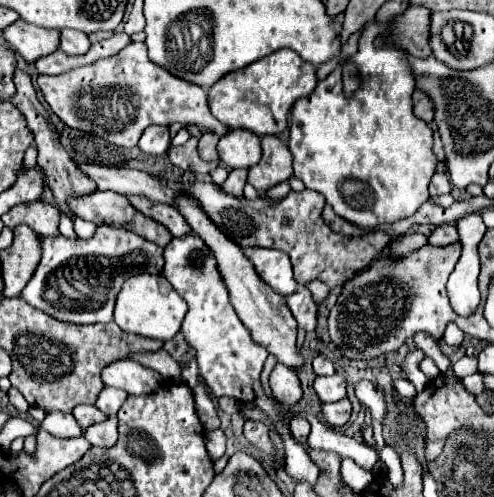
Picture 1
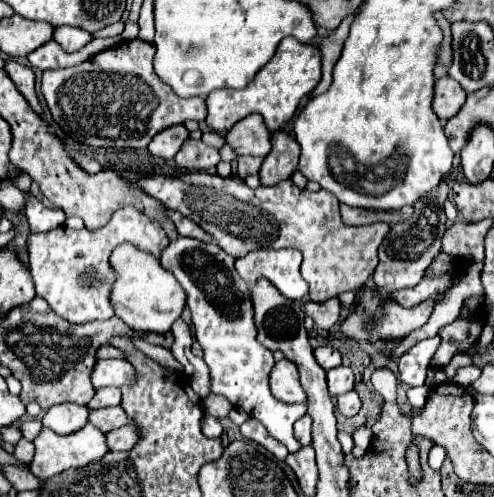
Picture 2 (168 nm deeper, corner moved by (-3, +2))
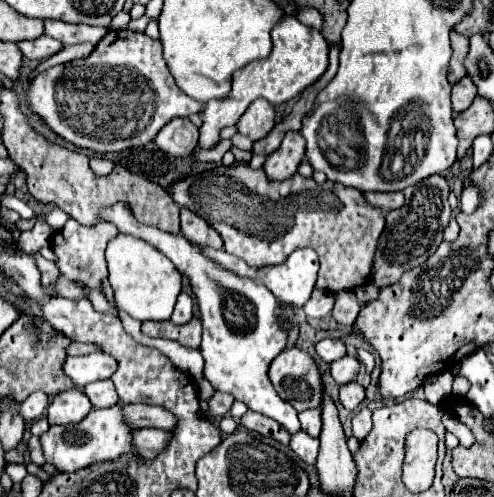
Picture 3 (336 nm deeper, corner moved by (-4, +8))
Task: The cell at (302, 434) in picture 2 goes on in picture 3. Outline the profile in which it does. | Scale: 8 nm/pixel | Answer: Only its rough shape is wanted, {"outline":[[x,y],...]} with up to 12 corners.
{"outline":[[321,410],[301,412],[301,430],[317,438],[321,434]]}

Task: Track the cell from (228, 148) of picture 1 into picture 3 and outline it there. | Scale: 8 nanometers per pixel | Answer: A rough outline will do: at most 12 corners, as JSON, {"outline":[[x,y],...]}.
{"outline":[[259,98],[239,118],[241,134],[253,142],[275,126],[275,110]]}

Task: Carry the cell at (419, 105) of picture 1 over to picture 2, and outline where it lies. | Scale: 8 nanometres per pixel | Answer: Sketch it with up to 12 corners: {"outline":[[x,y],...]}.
{"outline":[[452,78],[434,84],[432,110],[446,122],[468,94]]}

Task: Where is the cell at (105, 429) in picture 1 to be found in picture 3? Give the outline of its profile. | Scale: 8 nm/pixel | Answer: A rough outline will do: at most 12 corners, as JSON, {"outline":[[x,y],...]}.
{"outline":[[157,428],[133,432],[143,458],[153,460],[171,440],[171,432]]}

